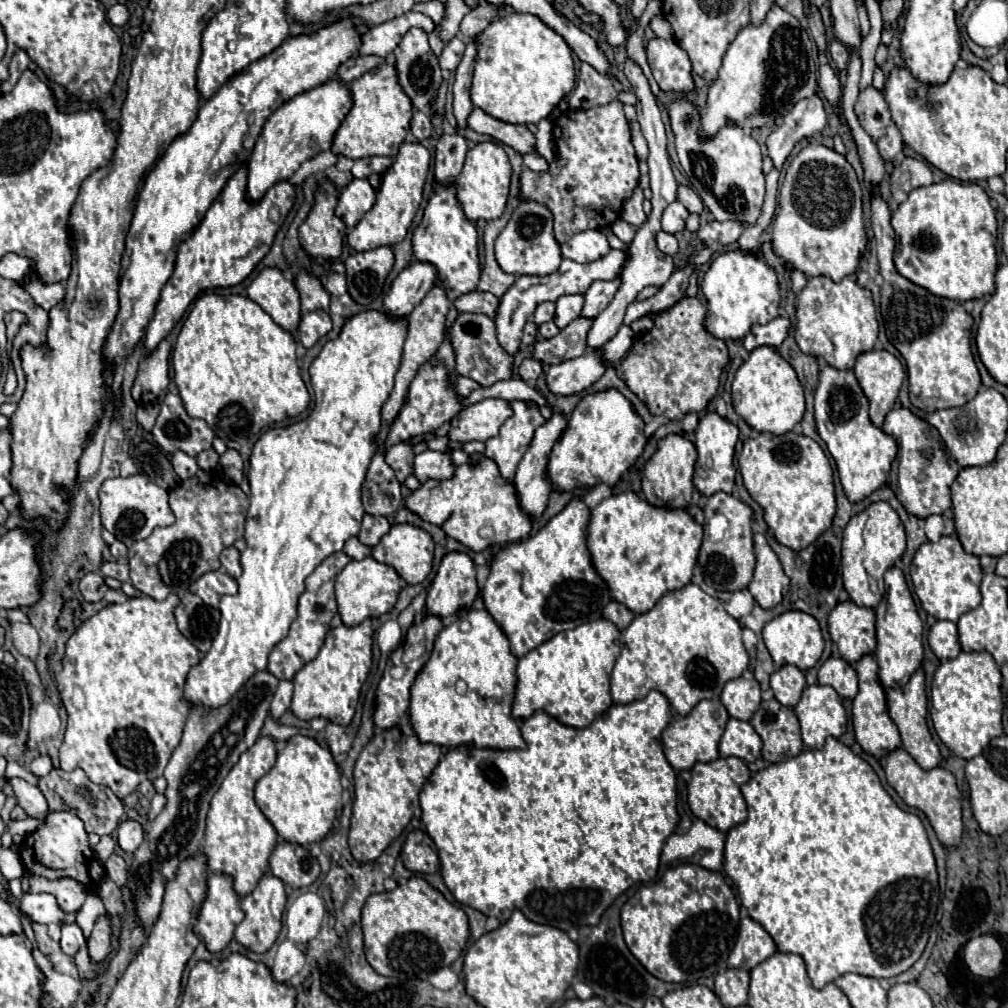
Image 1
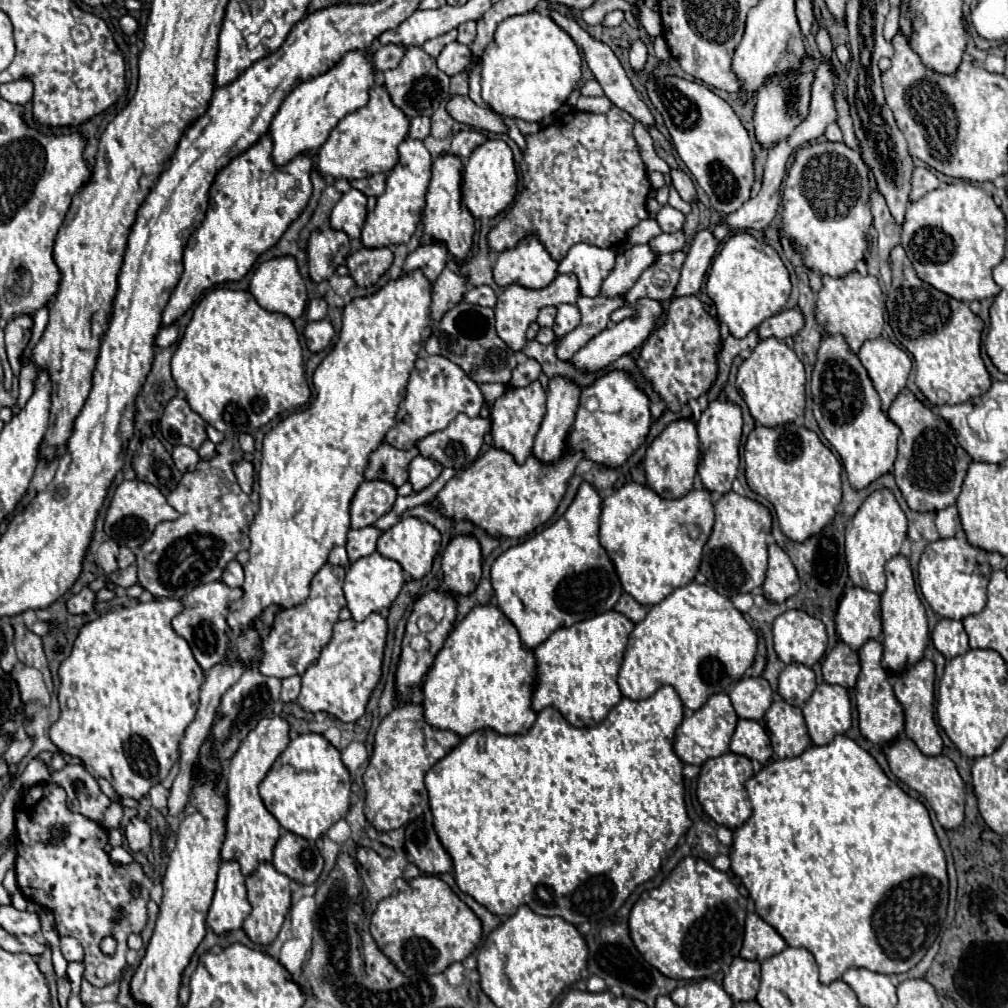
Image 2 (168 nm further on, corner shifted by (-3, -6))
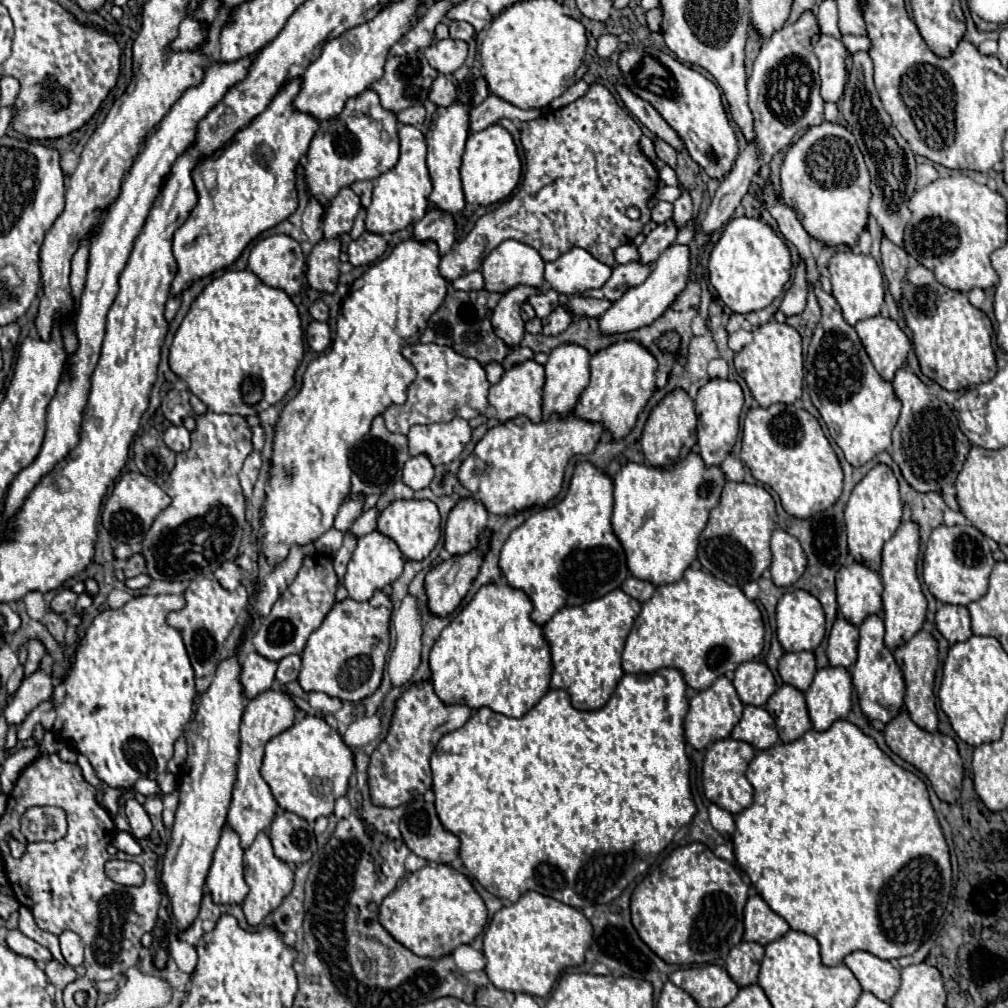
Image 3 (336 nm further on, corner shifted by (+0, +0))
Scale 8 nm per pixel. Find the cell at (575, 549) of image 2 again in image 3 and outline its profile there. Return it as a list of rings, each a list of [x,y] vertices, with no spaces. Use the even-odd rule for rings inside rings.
[[[577,463],[575,467],[575,473],[573,473],[573,479],[571,479],[571,485],[569,485],[569,491],[567,495],[563,497],[563,501],[559,501],[555,507],[547,507],[535,515],[531,515],[521,527],[517,527],[509,539],[505,541],[503,549],[501,549],[501,555],[499,555],[499,569],[501,573],[505,575],[507,579],[507,585],[513,587],[513,589],[519,589],[523,593],[527,593],[531,597],[531,603],[533,603],[533,611],[531,611],[531,619],[537,623],[537,625],[545,625],[559,609],[563,609],[563,605],[583,605],[583,601],[595,601],[595,597],[603,597],[615,589],[621,587],[621,583],[627,579],[629,575],[629,569],[625,565],[625,555],[623,555],[623,549],[611,529],[611,509],[613,509],[613,481],[611,477],[607,477],[603,471],[599,471],[597,467],[593,467],[591,463]]]

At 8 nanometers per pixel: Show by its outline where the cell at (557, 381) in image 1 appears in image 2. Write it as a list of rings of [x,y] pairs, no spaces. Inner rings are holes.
[[[638,299],[634,303],[636,307],[636,315],[634,317],[628,317],[628,319],[622,319],[620,323],[614,323],[614,325],[608,325],[602,333],[598,333],[596,337],[592,337],[572,359],[574,363],[578,363],[578,367],[586,367],[586,371],[598,371],[606,365],[610,365],[612,361],[616,361],[618,357],[622,357],[624,353],[632,353],[636,347],[640,347],[648,335],[656,329],[656,323],[660,321],[660,317],[664,315],[664,307],[660,301],[654,301],[654,299]]]

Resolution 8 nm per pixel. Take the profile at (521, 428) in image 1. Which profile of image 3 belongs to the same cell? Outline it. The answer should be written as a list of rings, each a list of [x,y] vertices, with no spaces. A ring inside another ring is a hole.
[[[525,361],[505,371],[501,381],[489,389],[489,405],[493,405],[497,421],[507,423],[523,415],[531,423],[539,423],[543,379],[543,367],[535,361]]]

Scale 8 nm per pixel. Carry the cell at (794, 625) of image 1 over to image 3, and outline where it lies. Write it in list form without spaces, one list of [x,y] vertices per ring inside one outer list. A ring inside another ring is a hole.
[[[789,591],[777,605],[777,639],[787,653],[813,651],[825,637],[821,603],[807,591]]]

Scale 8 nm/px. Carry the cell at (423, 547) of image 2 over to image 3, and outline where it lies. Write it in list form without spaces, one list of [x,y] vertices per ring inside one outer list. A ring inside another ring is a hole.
[[[399,499],[381,511],[379,521],[377,521],[377,531],[389,537],[391,541],[395,541],[407,561],[423,561],[425,557],[429,557],[429,553],[433,551],[433,547],[437,545],[441,537],[441,517],[435,503],[427,499],[423,501]]]

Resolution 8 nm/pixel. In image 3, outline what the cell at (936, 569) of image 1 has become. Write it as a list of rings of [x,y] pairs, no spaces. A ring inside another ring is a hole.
[[[973,525],[937,527],[933,529],[923,555],[923,581],[931,595],[949,605],[969,605],[987,593],[987,579],[995,561],[987,545],[987,537]]]

